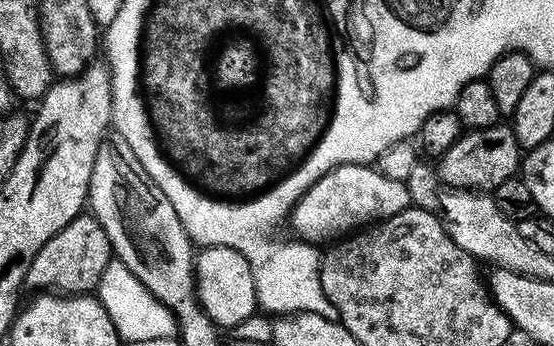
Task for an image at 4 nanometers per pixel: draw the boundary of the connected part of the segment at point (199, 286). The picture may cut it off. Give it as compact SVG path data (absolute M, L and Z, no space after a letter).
M204 246L194 256L195 291L204 313L210 317L216 327L226 329L245 322L257 311L255 282L248 259L229 246Z

